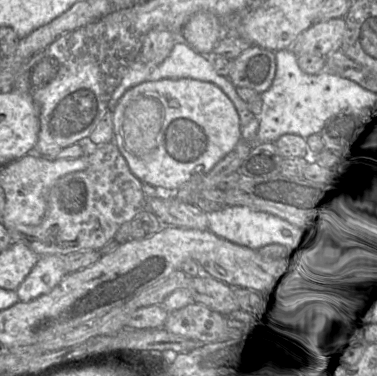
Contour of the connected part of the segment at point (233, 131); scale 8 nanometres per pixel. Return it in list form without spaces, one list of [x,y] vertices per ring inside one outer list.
[[[192,78],[142,82],[128,89],[113,109],[113,142],[131,172],[145,184],[176,191],[196,175],[205,175],[242,137],[239,114],[229,97],[215,84]]]

